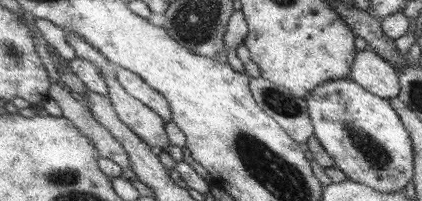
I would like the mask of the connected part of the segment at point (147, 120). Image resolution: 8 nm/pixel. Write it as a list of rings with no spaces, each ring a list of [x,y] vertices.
[[[72,32],[72,34],[68,33],[66,39],[69,42],[69,45],[75,48],[76,57],[86,59],[86,61],[92,61],[92,63],[100,69],[100,73],[102,73],[102,77],[104,77],[104,81],[106,81],[108,85],[109,92],[107,96],[111,99],[111,103],[114,105],[119,118],[123,120],[133,132],[136,132],[136,135],[139,135],[140,138],[144,139],[144,142],[150,144],[150,147],[153,148],[158,145],[158,147],[166,149],[166,145],[168,145],[168,137],[166,137],[166,131],[164,131],[165,121],[162,121],[159,112],[152,111],[152,108],[149,108],[140,102],[140,100],[137,100],[132,97],[132,95],[128,94],[128,91],[124,90],[123,84],[116,78],[115,67],[112,63],[108,61],[107,57],[101,55],[99,49],[96,49],[91,43],[86,42],[80,34],[76,34],[76,32]]]

